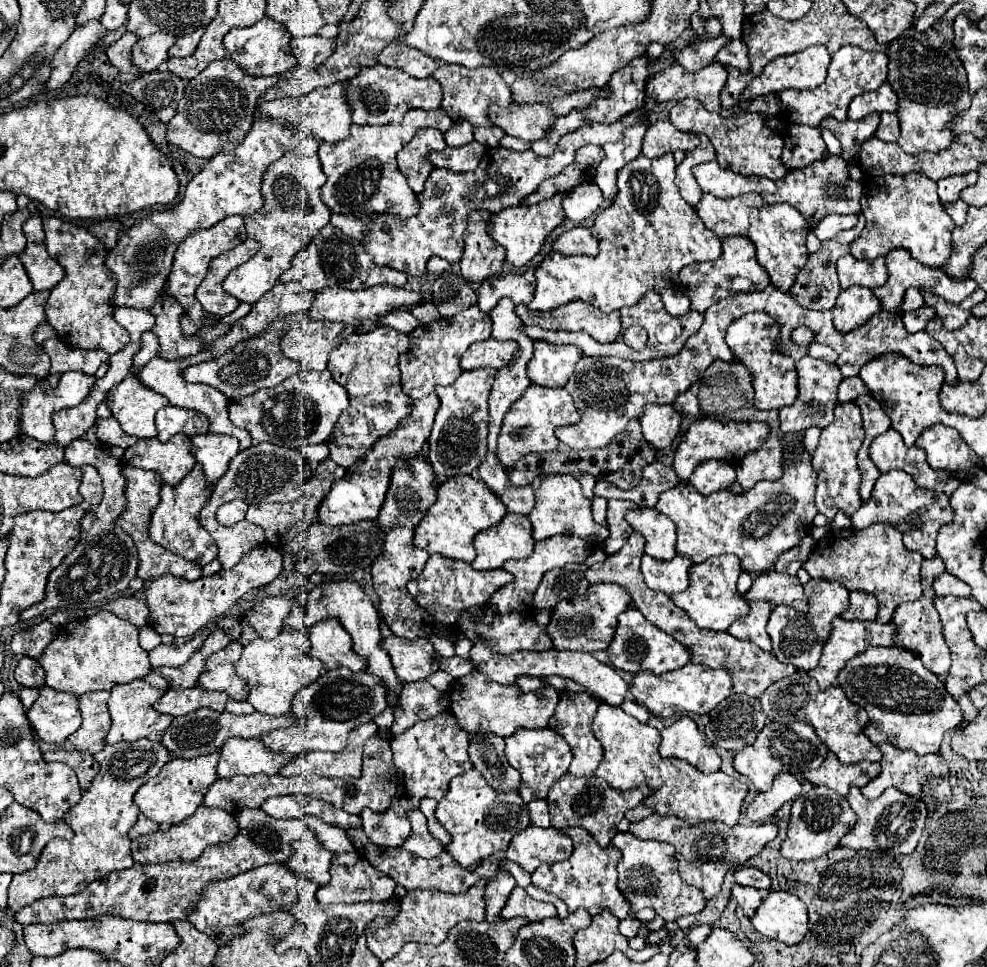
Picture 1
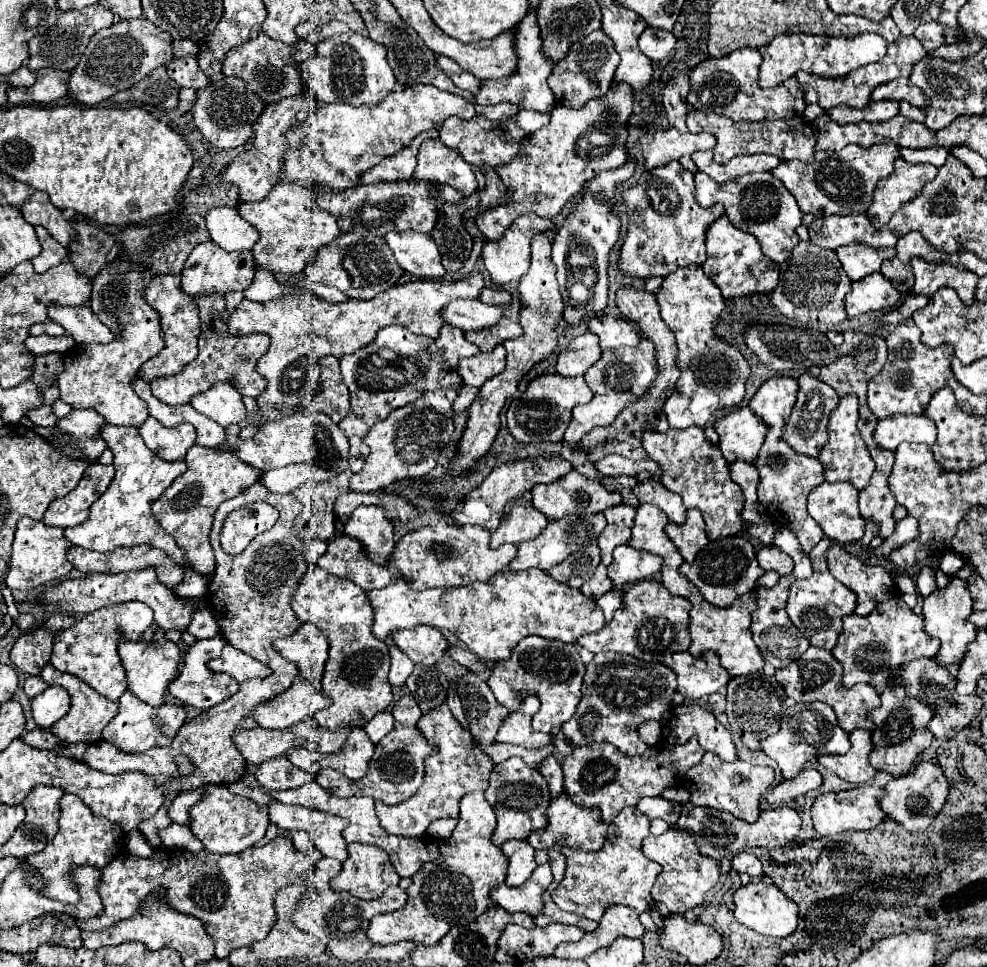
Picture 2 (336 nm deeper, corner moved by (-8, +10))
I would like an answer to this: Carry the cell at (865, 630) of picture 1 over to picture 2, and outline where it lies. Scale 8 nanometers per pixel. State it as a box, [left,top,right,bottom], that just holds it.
[833,596,939,686]

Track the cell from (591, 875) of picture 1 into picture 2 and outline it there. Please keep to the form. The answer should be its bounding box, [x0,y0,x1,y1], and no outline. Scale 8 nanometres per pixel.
[551,808,661,920]

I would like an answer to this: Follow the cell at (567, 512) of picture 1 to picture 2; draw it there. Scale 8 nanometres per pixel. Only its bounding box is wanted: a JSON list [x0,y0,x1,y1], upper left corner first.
[531,470,622,520]

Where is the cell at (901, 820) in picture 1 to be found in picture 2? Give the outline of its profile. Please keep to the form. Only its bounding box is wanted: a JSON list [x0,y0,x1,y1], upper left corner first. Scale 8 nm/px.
[881,762,949,832]

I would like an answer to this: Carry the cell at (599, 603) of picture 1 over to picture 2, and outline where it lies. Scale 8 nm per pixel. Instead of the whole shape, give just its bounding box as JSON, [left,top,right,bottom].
[609,544,661,588]

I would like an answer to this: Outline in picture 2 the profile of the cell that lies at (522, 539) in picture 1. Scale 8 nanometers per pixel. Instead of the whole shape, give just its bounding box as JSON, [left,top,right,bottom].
[491,498,545,548]

